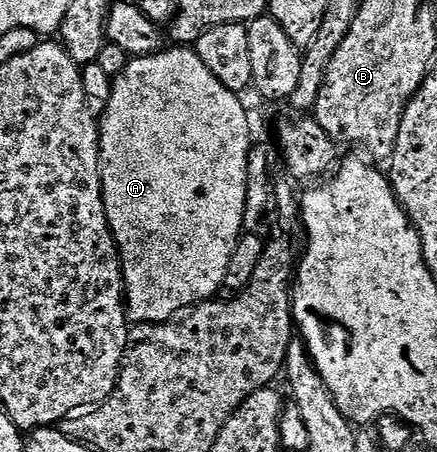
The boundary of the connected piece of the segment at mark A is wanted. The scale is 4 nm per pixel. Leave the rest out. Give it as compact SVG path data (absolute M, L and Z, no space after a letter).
M166 47L163 48L160 53L144 55L143 57L131 57L130 61L124 67L124 71L120 71L120 75L114 78L112 99L108 99L108 107L102 112L98 126L98 146L102 152L102 198L104 199L104 211L106 212L106 218L110 224L114 241L118 245L118 256L122 258L122 283L124 286L128 317L131 322L141 323L147 321L148 323L156 323L157 321L166 321L172 315L179 313L184 307L199 305L201 301L211 300L211 298L217 294L218 288L224 283L224 275L228 271L228 263L232 259L232 251L238 246L238 239L243 236L244 233L242 220L244 219L248 158L250 158L252 140L250 141L250 117L246 114L245 107L242 106L242 100L243 98L239 96L239 94L228 91L228 87L224 87L224 83L220 83L220 79L216 79L216 75L212 75L212 71L208 71L208 67L204 67L200 55L194 52L193 48L190 47Z

